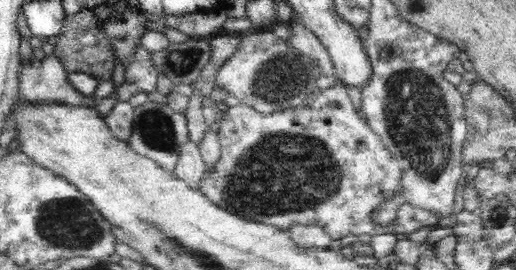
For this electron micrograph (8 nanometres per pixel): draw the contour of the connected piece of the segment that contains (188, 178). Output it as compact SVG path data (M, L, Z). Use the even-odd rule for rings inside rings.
M188 139L179 150L179 158L173 170L176 177L186 182L192 189L199 191L199 182L205 174L204 162L198 144Z

